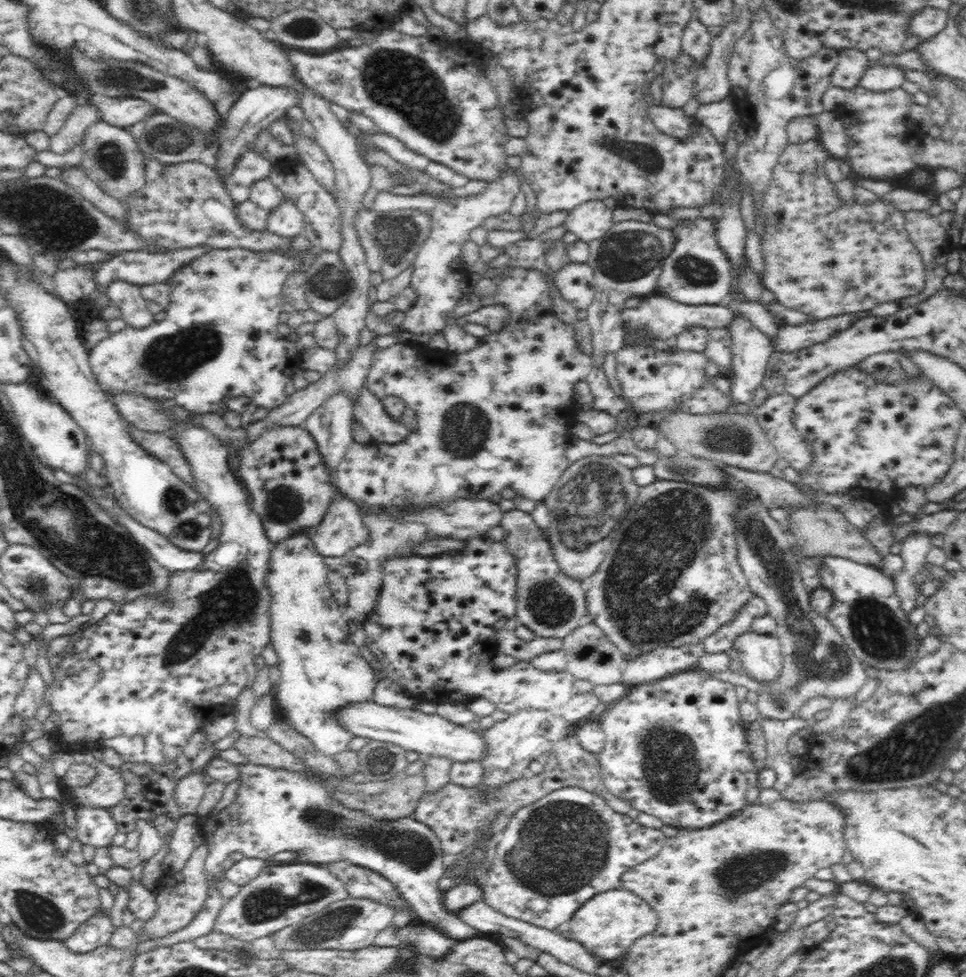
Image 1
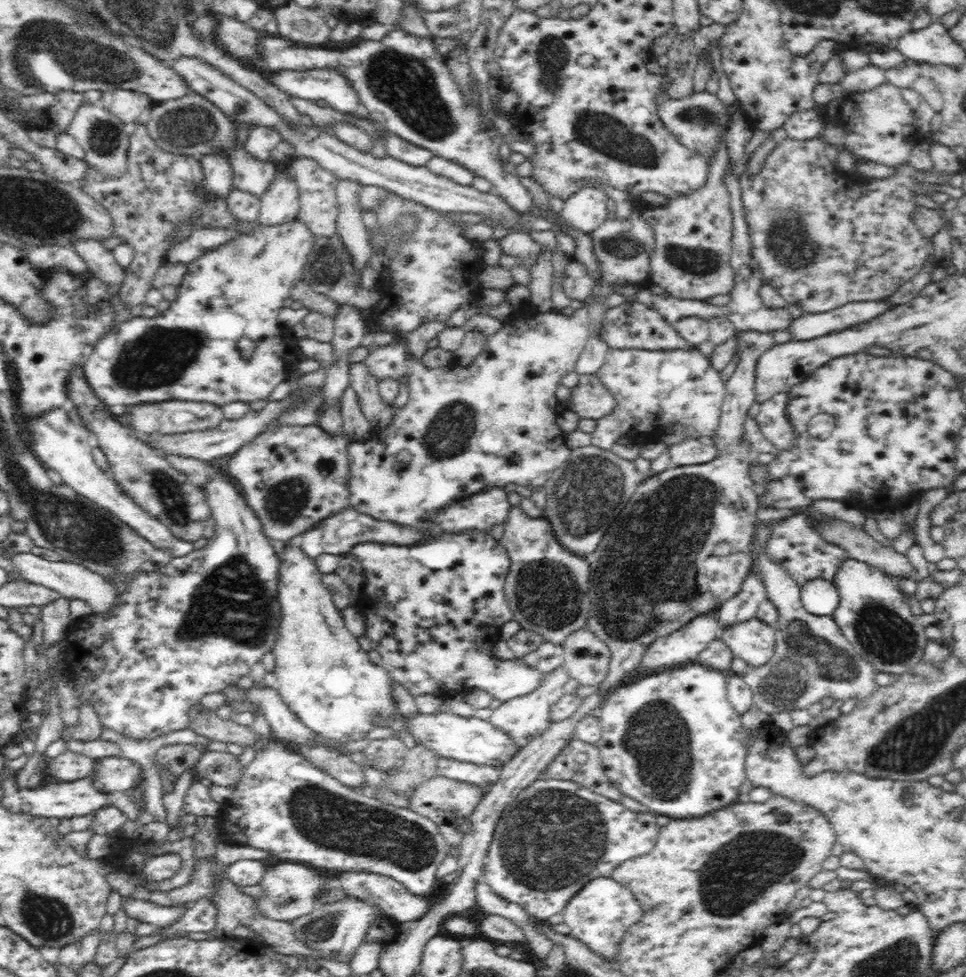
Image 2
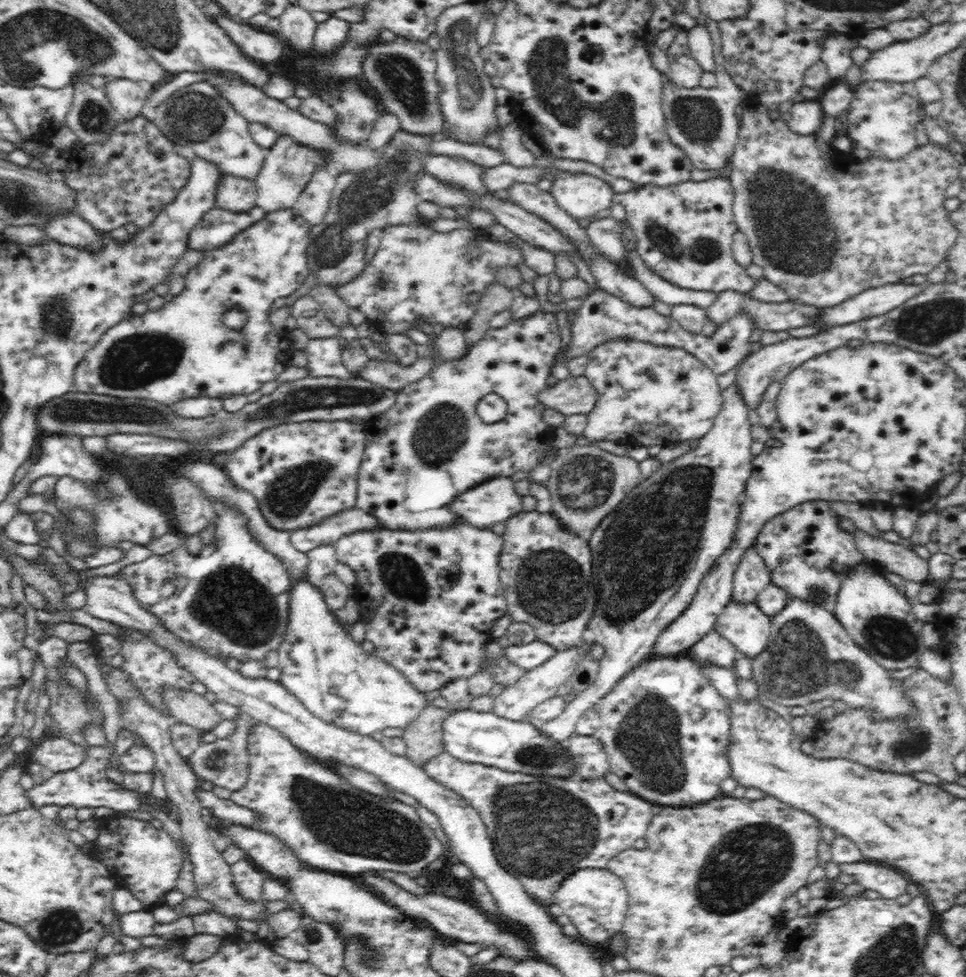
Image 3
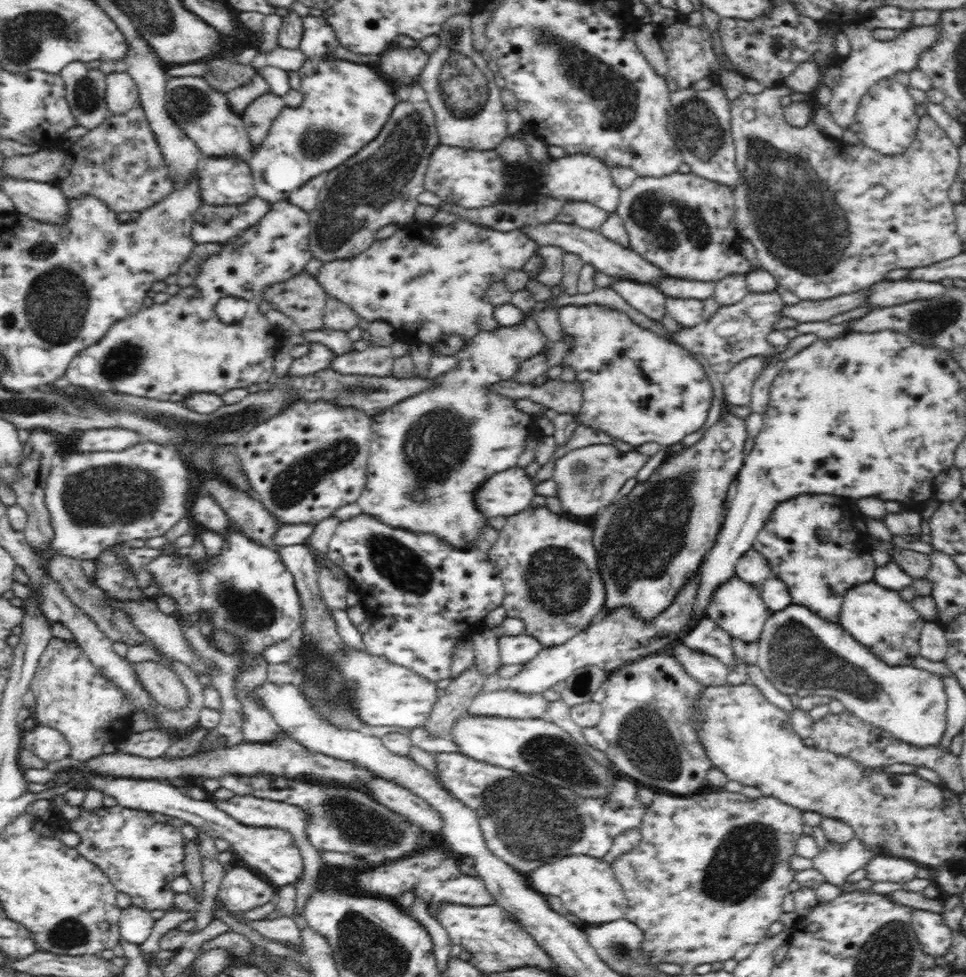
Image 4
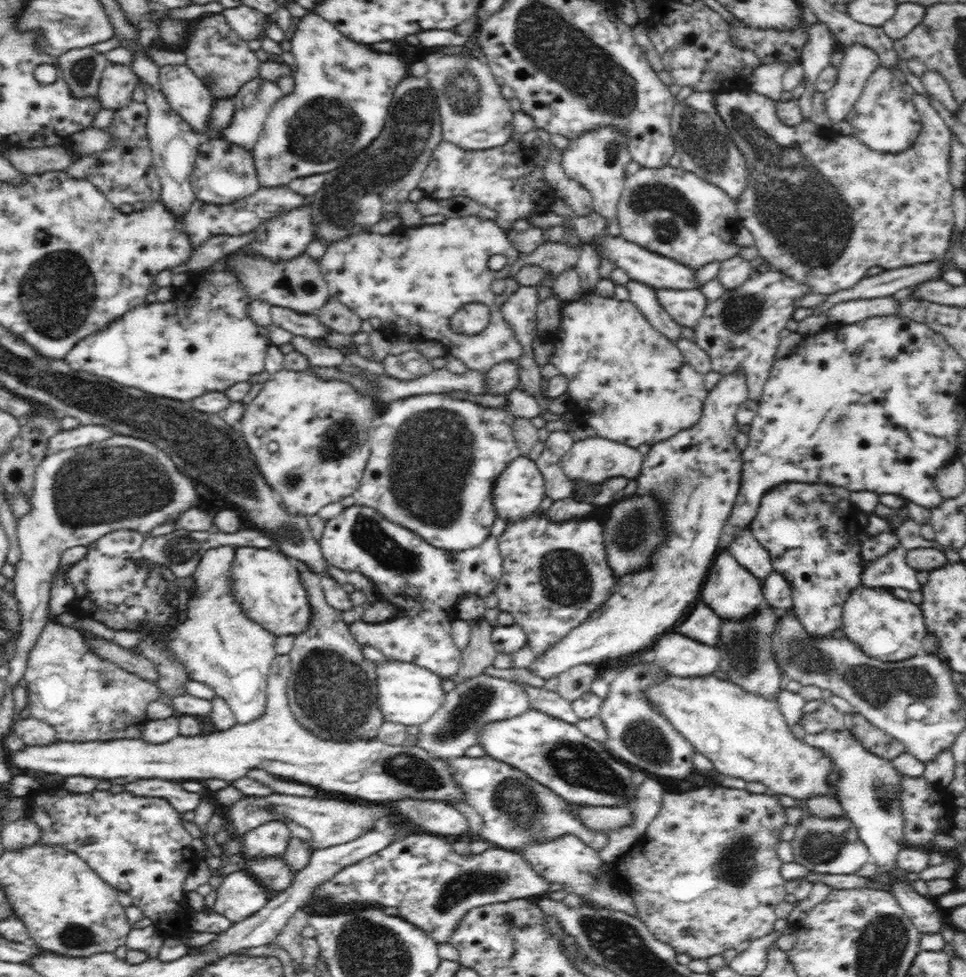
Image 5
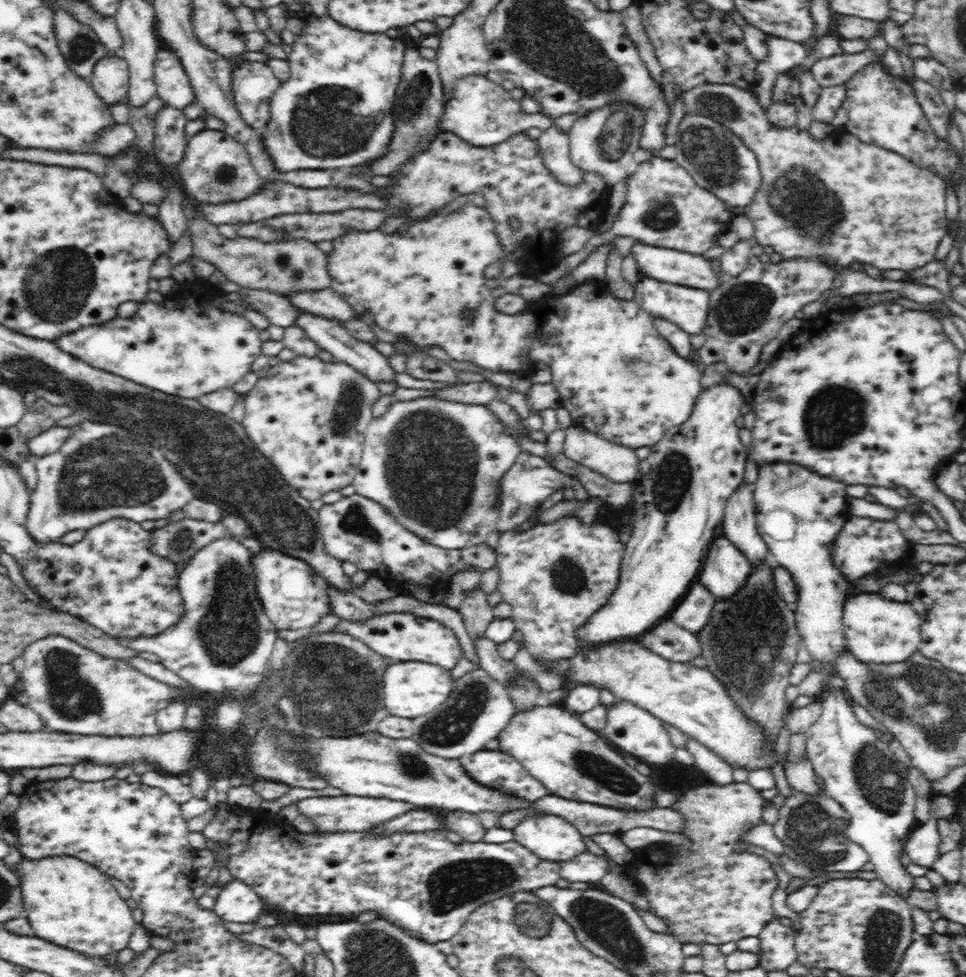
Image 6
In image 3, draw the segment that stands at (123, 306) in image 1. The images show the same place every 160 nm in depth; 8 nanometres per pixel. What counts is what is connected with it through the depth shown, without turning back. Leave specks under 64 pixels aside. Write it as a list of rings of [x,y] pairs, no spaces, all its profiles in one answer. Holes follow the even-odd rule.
[[[76,212],[70,214],[58,214],[46,222],[45,234],[50,240],[83,248],[88,252],[100,250],[103,236],[93,229],[93,226],[86,222]]]

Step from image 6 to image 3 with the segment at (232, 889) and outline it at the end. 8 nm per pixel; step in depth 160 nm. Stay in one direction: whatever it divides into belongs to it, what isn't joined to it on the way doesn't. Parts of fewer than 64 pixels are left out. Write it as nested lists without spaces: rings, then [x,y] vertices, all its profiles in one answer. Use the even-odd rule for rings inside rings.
[[[240,859],[230,865],[232,880],[242,899],[248,901],[264,900],[262,897],[262,884],[266,876],[256,869],[250,862]]]

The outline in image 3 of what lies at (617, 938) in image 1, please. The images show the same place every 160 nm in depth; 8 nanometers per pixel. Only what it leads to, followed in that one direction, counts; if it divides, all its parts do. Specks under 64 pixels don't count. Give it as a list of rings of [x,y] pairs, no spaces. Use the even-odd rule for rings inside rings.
[[[607,868],[574,870],[560,882],[554,898],[563,914],[578,929],[578,937],[596,949],[608,947],[613,937],[621,932],[629,908],[624,881]]]

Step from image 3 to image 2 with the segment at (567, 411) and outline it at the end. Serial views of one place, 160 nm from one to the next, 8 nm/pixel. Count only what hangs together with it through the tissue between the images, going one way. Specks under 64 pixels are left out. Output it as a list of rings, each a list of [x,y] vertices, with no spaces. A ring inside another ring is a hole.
[[[579,375],[579,383],[572,388],[571,394],[571,408],[564,408],[572,410],[578,414],[579,418],[590,418],[597,420],[602,416],[608,416],[612,414],[614,406],[616,406],[616,399],[612,396],[612,393],[608,392],[608,388],[602,385],[600,379],[594,375]]]

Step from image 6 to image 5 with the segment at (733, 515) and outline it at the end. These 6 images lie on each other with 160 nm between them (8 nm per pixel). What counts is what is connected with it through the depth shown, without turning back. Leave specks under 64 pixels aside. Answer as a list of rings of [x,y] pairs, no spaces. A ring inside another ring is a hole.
[[[750,525],[730,542],[728,552],[754,577],[764,580],[774,572],[770,553],[754,538]]]

